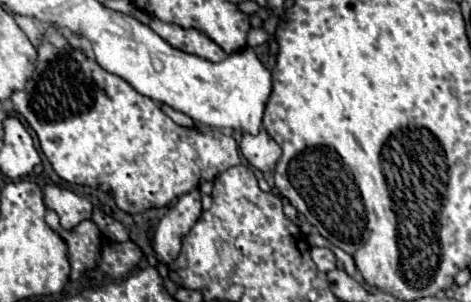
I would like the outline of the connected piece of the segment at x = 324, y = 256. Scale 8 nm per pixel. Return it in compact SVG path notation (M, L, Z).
M312 248L312 260L320 272L330 272L336 268L336 258L328 248Z

